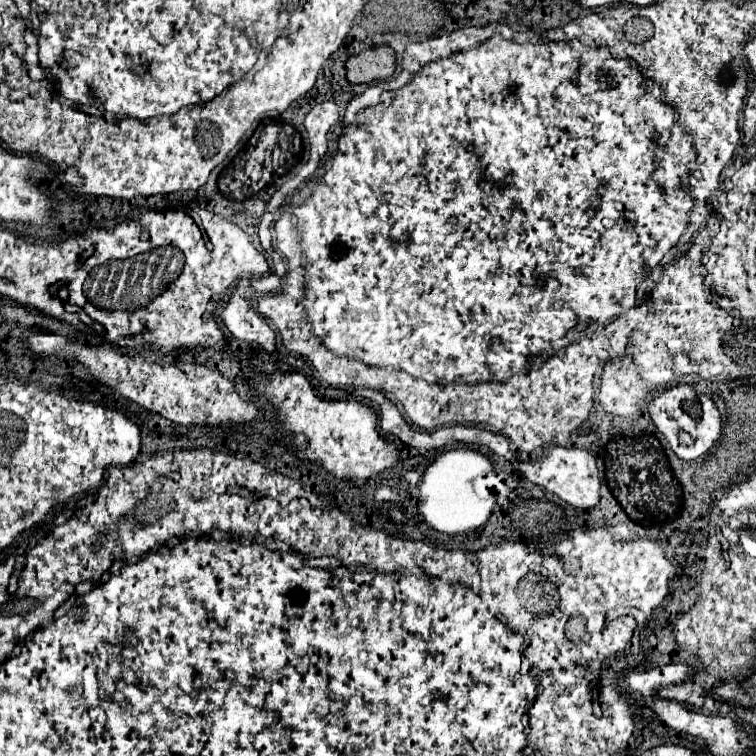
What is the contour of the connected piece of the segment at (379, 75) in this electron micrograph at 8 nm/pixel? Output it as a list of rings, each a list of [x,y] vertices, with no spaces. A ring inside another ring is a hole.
[[[373,46],[347,60],[347,80],[351,84],[369,84],[389,78],[395,72],[395,50],[391,46]]]

